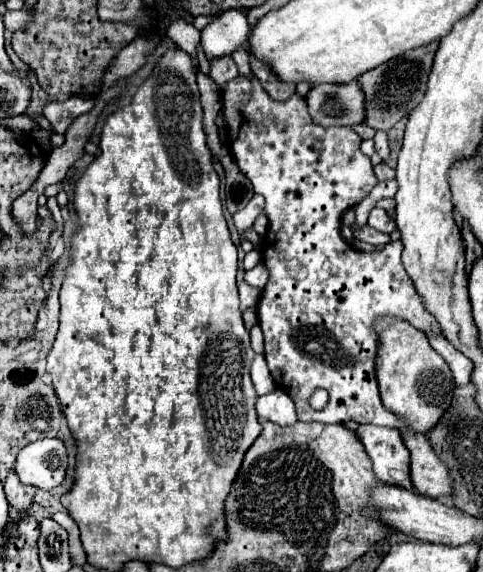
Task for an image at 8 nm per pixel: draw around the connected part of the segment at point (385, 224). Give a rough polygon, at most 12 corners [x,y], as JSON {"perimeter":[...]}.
{"perimeter":[[375,207],[369,215],[369,227],[393,233],[395,221],[385,209]]}

